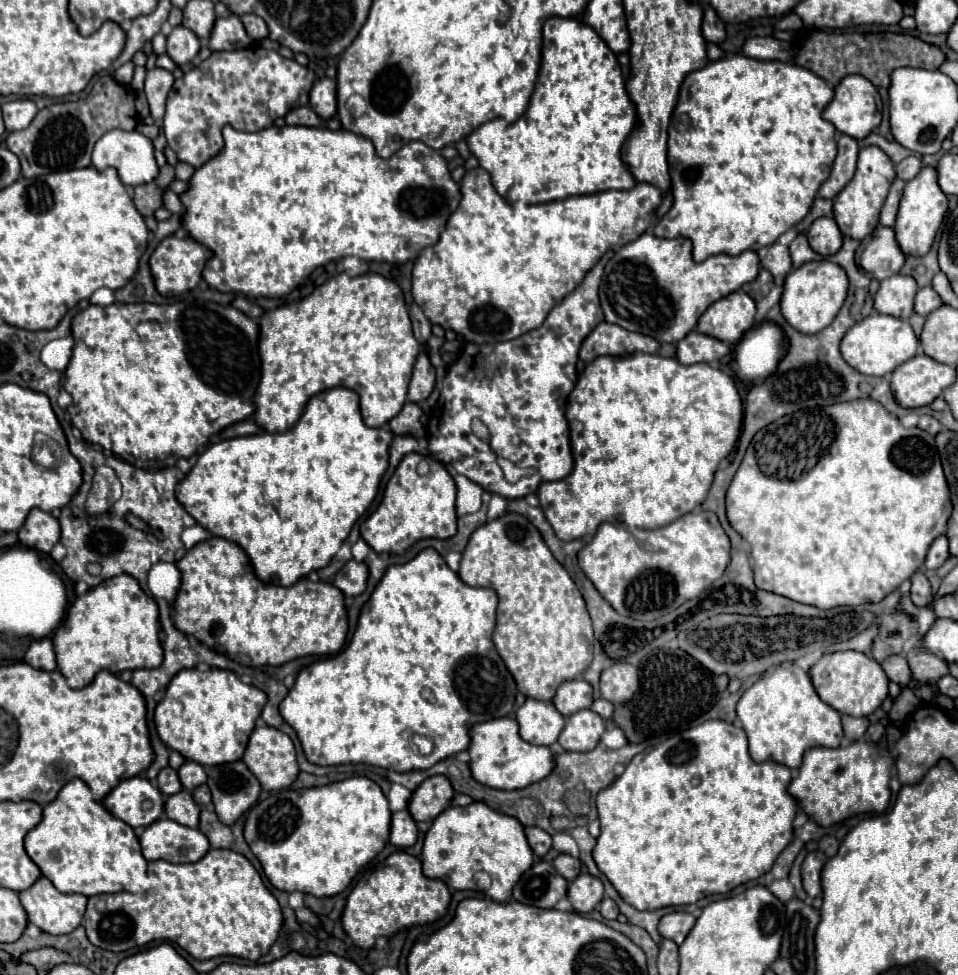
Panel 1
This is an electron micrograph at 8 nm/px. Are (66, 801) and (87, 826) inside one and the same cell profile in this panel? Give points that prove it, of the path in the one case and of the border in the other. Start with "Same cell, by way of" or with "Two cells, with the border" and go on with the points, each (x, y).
Same cell, by way of (79, 808)

